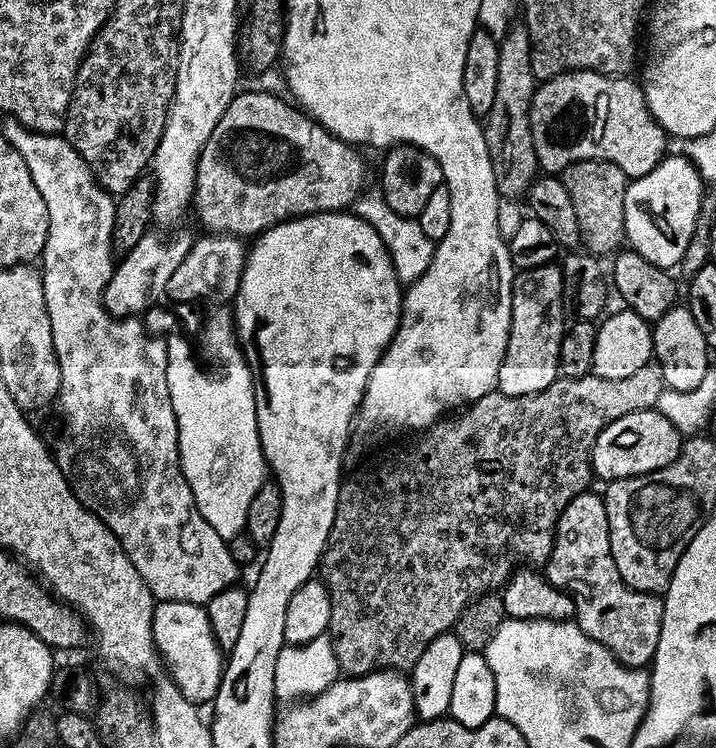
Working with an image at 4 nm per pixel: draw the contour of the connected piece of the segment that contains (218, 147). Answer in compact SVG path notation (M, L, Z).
M243 92L232 97L226 114L222 114L218 126L214 126L214 134L210 134L196 159L194 210L196 206L203 231L252 238L284 220L313 216L315 212L351 209L366 188L364 160L356 153L359 151L348 141L332 135L287 99L279 100L268 92Z

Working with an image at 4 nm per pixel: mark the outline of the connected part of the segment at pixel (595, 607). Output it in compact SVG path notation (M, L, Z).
M589 490L578 494L562 510L556 520L556 531L552 538L552 553L546 561L546 575L554 588L560 588L571 596L576 614L575 623L580 625L589 640L606 646L615 654L616 659L628 668L644 668L651 665L652 656L658 646L658 634L662 634L662 614L664 602L659 595L651 592L639 592L626 582L622 582L622 574L618 574L618 566L614 566L614 554L610 550L610 526L604 505L603 495Z

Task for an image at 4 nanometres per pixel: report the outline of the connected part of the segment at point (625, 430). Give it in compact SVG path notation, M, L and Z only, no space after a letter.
M656 408L638 410L634 414L626 414L618 418L618 422L610 422L592 447L592 471L601 481L621 480L631 476L650 474L654 470L662 470L662 466L670 466L680 453L685 437Z

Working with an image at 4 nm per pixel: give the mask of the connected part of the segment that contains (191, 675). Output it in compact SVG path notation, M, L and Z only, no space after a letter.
M173 600L159 601L152 609L152 637L156 651L159 652L168 675L178 686L182 698L197 706L207 705L216 699L226 662L212 634L205 605Z

